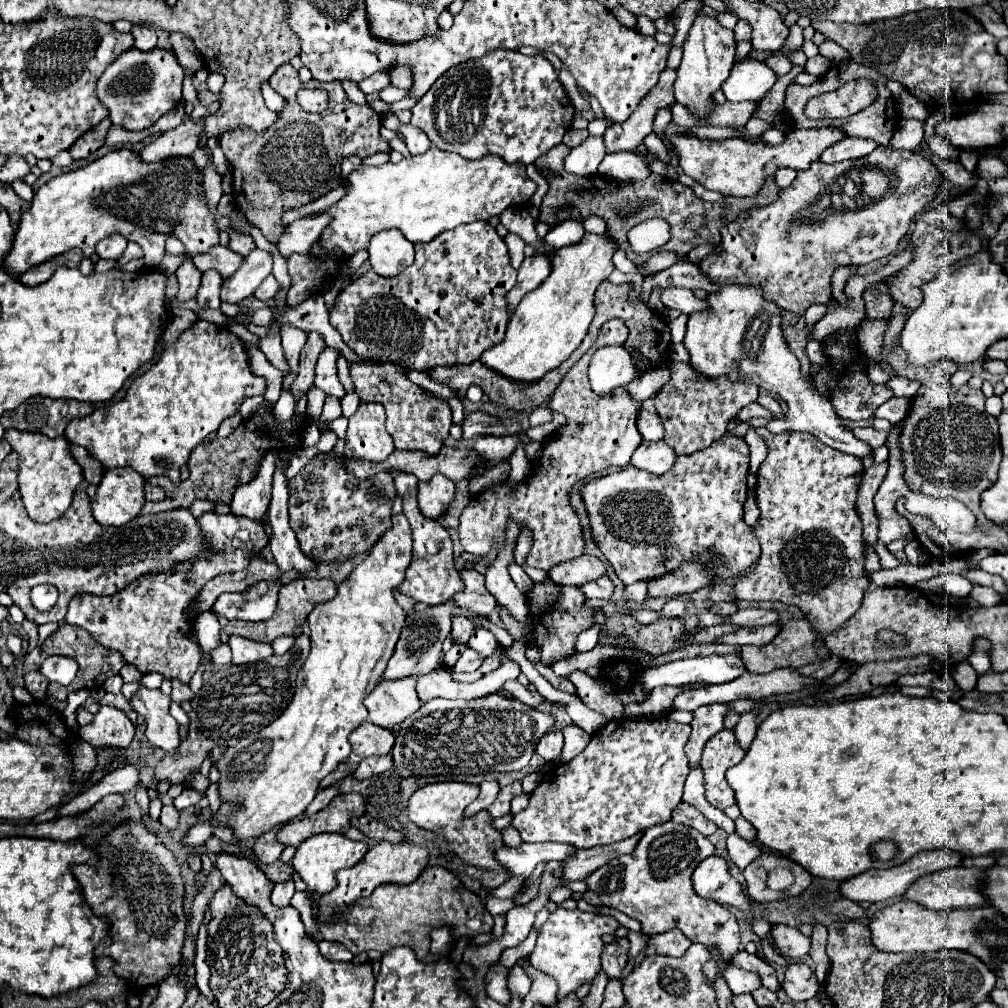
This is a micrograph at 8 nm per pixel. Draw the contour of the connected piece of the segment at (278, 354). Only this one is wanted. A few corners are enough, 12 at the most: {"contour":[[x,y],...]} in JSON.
{"contour":[[271,322],[271,334],[261,340],[259,348],[275,368],[287,370],[283,360],[279,324]]}

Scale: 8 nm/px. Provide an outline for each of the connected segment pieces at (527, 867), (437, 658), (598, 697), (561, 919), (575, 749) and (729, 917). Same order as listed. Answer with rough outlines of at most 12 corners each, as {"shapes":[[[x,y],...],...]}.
{"shapes":[[[559,842],[521,844],[495,852],[513,876],[527,880],[539,862],[577,852]],[[453,600],[407,616],[383,680],[443,666]],[[581,670],[567,676],[577,696],[607,720],[623,716],[617,694],[607,694]],[[559,908],[529,964],[557,980],[557,1004],[601,970],[613,916]],[[571,724],[563,730],[561,762],[585,750],[591,736]],[[683,824],[645,830],[635,852],[585,884],[643,934],[679,928],[729,960],[739,924],[697,896],[689,866],[715,846]]]}

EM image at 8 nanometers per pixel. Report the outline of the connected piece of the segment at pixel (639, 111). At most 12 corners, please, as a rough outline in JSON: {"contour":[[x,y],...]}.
{"contour":[[663,70],[657,86],[623,124],[611,124],[607,154],[635,152],[653,132],[655,112],[671,100],[675,70]]}

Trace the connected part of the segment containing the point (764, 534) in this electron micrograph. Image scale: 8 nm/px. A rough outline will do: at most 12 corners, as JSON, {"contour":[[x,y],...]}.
{"contour":[[755,432],[761,556],[739,600],[829,636],[869,580],[862,460]]}

